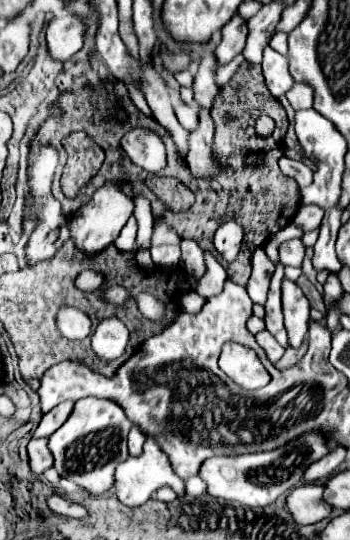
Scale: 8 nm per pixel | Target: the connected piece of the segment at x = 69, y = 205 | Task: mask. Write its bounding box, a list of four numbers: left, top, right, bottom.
[53,175,85,215]

